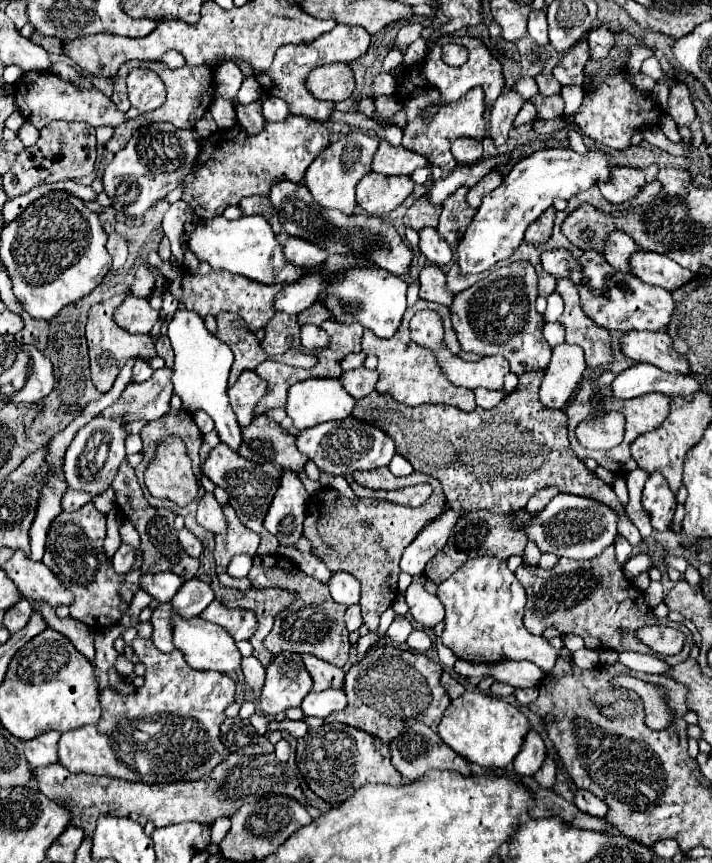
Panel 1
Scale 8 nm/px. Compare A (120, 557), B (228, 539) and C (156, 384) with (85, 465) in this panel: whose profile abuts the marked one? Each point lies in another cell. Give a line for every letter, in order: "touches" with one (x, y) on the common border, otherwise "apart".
A: apart
B: apart
C: touches (113, 419)

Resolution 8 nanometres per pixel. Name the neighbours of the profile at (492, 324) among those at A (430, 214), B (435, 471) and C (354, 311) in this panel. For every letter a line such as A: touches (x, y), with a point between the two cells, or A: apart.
A: apart
B: touches (531, 370)
C: apart

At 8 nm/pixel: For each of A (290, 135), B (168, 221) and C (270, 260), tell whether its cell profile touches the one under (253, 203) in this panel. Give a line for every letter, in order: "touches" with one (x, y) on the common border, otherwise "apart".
A: touches (251, 196)
B: apart
C: touches (257, 214)

